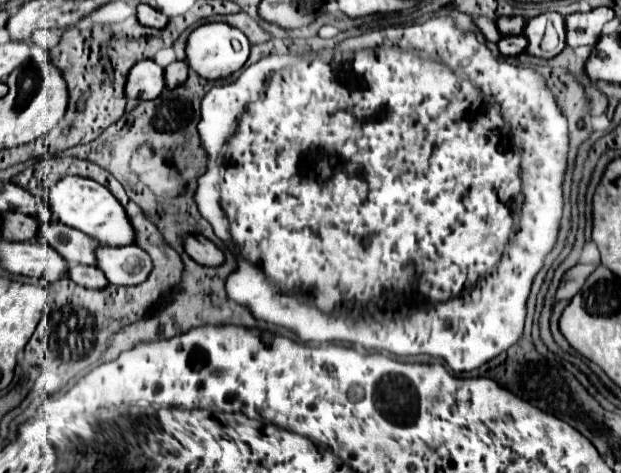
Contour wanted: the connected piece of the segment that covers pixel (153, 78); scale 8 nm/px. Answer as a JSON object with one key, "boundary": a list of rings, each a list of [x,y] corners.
{"boundary":[[[143,60],[127,76],[127,98],[155,100],[165,90],[165,68],[153,60]]]}

